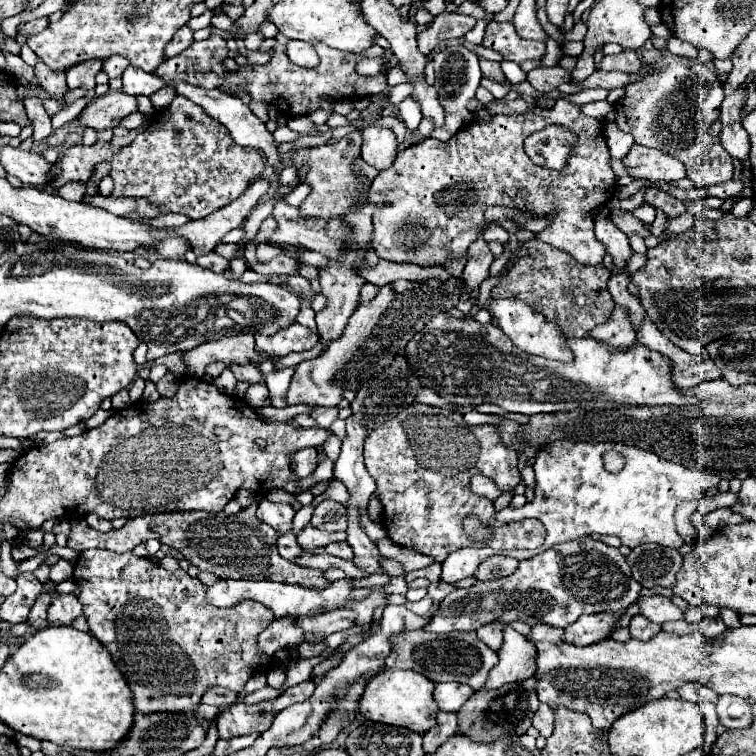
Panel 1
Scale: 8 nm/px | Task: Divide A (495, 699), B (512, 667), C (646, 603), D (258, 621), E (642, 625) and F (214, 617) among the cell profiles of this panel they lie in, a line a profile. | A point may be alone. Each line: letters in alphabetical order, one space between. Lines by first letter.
A
B
C
D F
E

